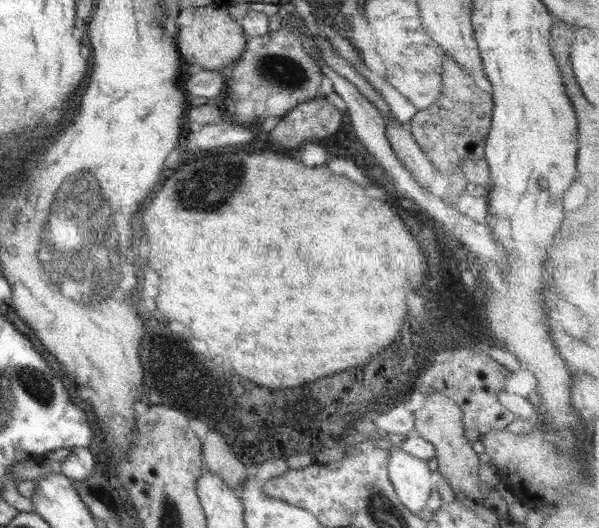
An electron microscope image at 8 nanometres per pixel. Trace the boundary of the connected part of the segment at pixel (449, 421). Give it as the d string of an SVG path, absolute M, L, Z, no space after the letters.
M430 392L425 396L424 405L414 413L415 434L427 440L435 447L435 458L438 462L438 471L451 486L456 500L465 500L464 506L476 508L484 503L485 494L479 487L479 454L473 451L472 443L464 435L462 412L458 404L445 396L442 392Z

